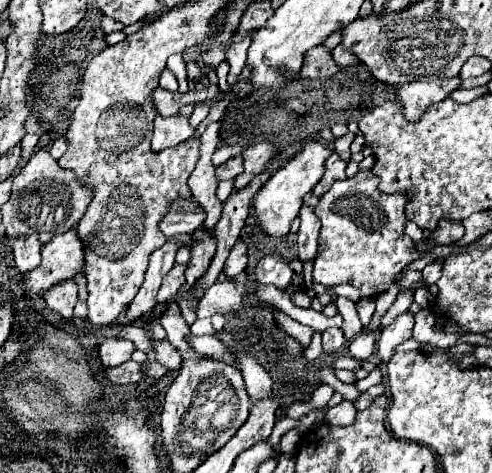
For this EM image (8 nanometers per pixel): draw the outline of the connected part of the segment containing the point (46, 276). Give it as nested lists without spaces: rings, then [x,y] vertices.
[[[72,228],[62,236],[54,236],[42,246],[42,264],[32,270],[32,274],[26,274],[24,280],[34,294],[42,294],[56,282],[74,278],[78,272],[82,272],[82,266],[84,242],[80,242],[80,236]]]

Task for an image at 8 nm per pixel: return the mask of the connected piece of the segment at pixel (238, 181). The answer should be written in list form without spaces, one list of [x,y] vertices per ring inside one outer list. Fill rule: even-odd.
[[[258,142],[254,146],[248,146],[244,152],[242,152],[242,158],[244,158],[244,172],[238,174],[234,178],[234,188],[232,192],[236,190],[242,190],[244,186],[248,186],[248,182],[252,182],[254,176],[258,176],[260,172],[264,172],[268,160],[274,156],[274,144],[272,142]]]

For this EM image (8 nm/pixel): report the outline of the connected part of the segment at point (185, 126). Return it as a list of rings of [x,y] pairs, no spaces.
[[[156,114],[154,120],[154,134],[152,134],[152,150],[160,152],[164,148],[174,148],[180,142],[188,140],[194,134],[194,128],[188,124],[188,118],[184,116],[172,116],[172,118],[162,118]]]

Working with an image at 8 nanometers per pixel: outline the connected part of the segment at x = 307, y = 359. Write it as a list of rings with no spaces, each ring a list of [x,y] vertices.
[[[314,332],[314,338],[312,338],[314,342],[304,350],[304,368],[308,370],[308,366],[322,354],[322,346],[320,346],[320,332]]]

